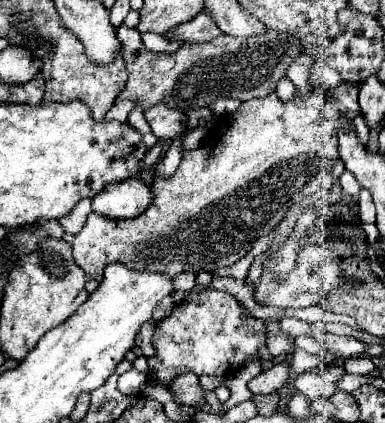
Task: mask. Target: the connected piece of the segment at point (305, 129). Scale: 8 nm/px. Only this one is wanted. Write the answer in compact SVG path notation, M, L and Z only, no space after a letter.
M344 82L330 94L312 92L298 104L294 100L280 102L274 92L266 98L242 102L234 114L220 122L218 140L206 140L200 148L182 152L182 164L172 176L154 176L154 200L146 212L130 220L110 220L92 212L80 234L72 240L74 260L86 272L86 278L94 278L98 282L102 280L104 266L110 262L122 262L134 270L146 268L164 272L168 276L176 276L184 270L198 274L200 270L216 272L232 266L260 236L284 218L292 204L322 188L330 188L330 170L338 158L338 118L346 114L352 120L360 112L358 86L360 84Z

